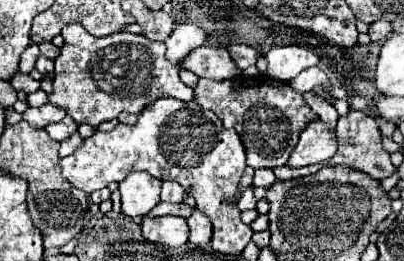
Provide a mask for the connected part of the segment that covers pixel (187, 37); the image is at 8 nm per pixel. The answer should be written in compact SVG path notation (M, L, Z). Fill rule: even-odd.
M179 23L173 33L169 35L169 39L165 41L165 57L169 59L171 65L179 67L179 63L183 63L183 59L187 57L187 53L191 53L195 47L203 47L205 45L205 31L197 25L189 25L189 23Z

